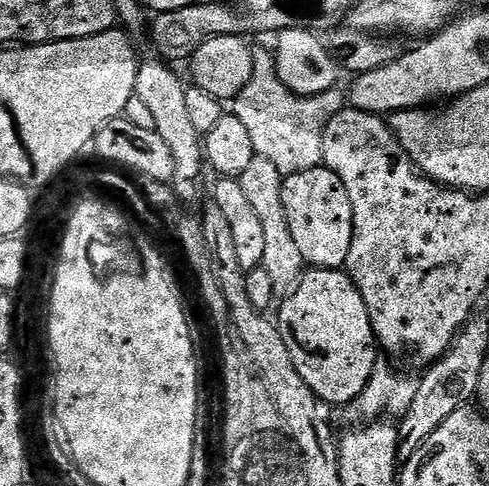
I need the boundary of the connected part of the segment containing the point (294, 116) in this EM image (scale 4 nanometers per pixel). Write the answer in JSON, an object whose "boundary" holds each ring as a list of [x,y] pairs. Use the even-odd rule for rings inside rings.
{"boundary":[[[255,47],[253,51],[252,76],[232,100],[232,112],[236,120],[243,122],[252,139],[255,155],[264,160],[272,160],[272,164],[283,176],[308,172],[308,168],[323,165],[324,128],[328,128],[328,120],[332,120],[332,116],[347,109],[347,95],[343,91],[341,94],[338,88],[306,97],[293,94],[281,83],[273,53],[267,47]]]}

